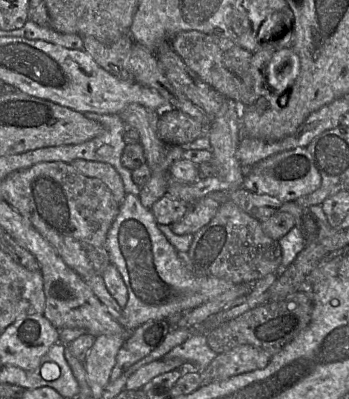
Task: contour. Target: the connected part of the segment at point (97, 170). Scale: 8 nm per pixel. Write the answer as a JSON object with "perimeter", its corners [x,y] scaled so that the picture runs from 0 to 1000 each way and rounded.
{"perimeter":[[[221,398],[201,409],[215,424],[249,444],[295,454],[344,514],[361,491],[352,454],[330,421],[307,409]]]}

